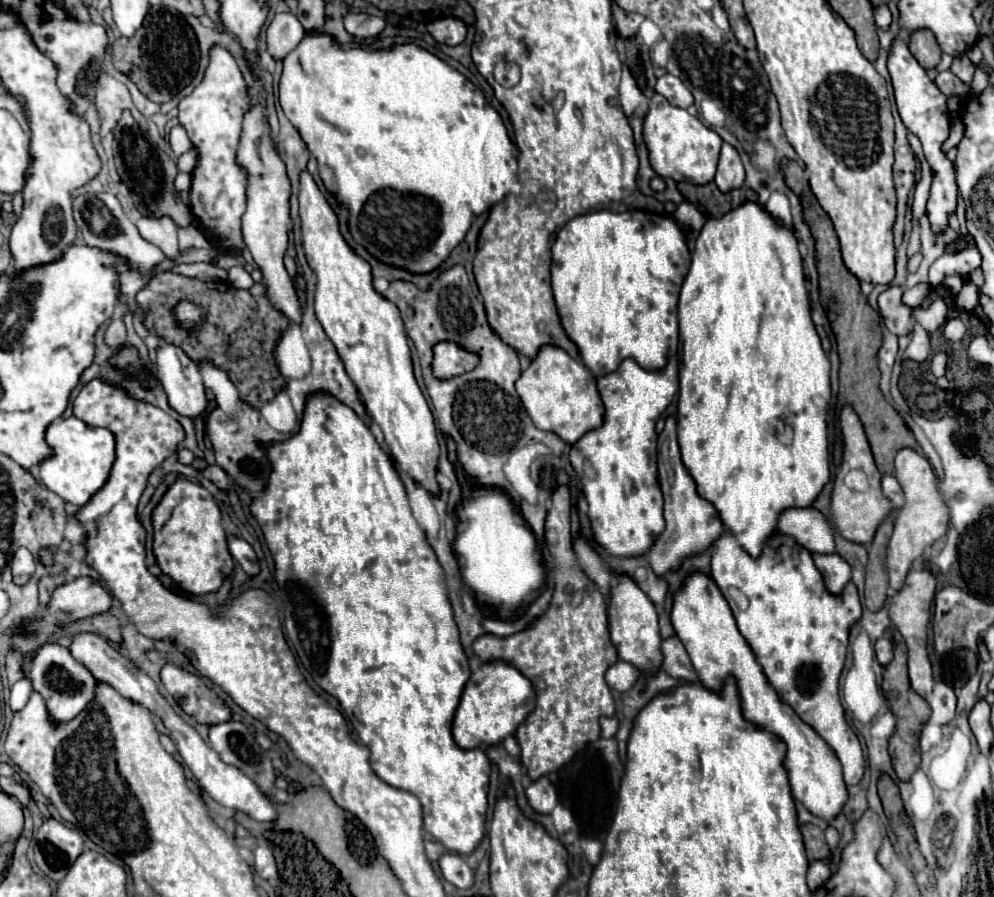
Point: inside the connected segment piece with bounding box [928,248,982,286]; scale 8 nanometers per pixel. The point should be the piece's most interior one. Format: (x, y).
(965, 263)

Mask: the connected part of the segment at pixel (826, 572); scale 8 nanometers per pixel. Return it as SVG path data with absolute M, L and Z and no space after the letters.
M812 554L812 556L814 556L816 568L824 576L826 588L832 594L840 594L852 574L848 562L840 554Z

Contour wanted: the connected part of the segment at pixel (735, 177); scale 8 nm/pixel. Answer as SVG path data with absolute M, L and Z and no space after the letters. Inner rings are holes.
M726 142L722 144L718 172L716 172L714 182L722 192L730 192L744 184L744 166L740 160L740 154L734 146L730 146Z

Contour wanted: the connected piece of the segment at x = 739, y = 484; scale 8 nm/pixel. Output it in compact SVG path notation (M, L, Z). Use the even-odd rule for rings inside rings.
M744 202L740 204L738 208L730 210L728 214L724 214L722 218L718 220L706 220L698 240L696 240L696 250L694 250L694 256L692 256L692 266L690 266L690 272L688 276L684 278L684 284L682 284L682 290L680 290L680 300L678 300L678 324L680 324L680 344L678 344L678 376L680 376L680 394L678 394L678 444L680 444L680 452L682 452L682 462L684 466L688 468L688 472L692 474L692 478L696 480L696 486L698 486L698 492L702 498L710 500L716 510L720 512L720 518L724 522L724 526L736 536L736 540L742 544L742 548L750 554L750 556L758 556L762 552L762 546L766 542L766 538L774 532L776 528L776 520L778 520L778 514L784 510L784 508L790 508L790 506L798 506L798 508L804 508L804 506L810 506L814 502L814 498L822 492L824 484L828 482L830 478L830 464L828 464L828 434L826 434L826 414L828 414L828 402L830 402L830 362L828 362L828 356L824 354L822 350L822 344L820 344L820 338L816 334L816 328L812 324L812 318L810 318L810 302L808 302L808 292L806 292L806 278L804 278L804 266L802 266L802 254L800 254L800 240L794 236L794 232L790 228L784 228L772 214L768 214L760 204L756 202ZM780 418L788 418L788 422L794 426L794 440L790 446L784 446L776 440L776 430L780 428L782 430L782 422Z

